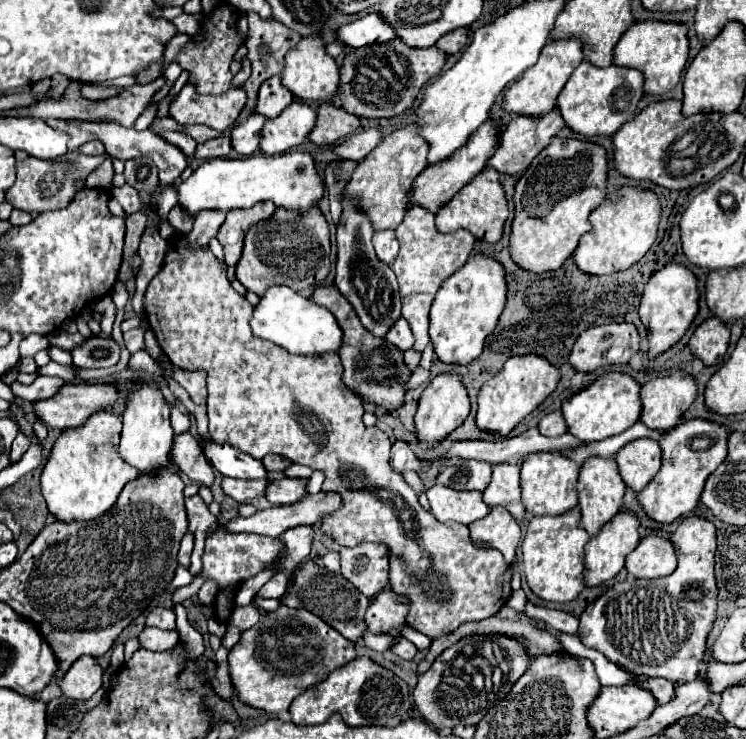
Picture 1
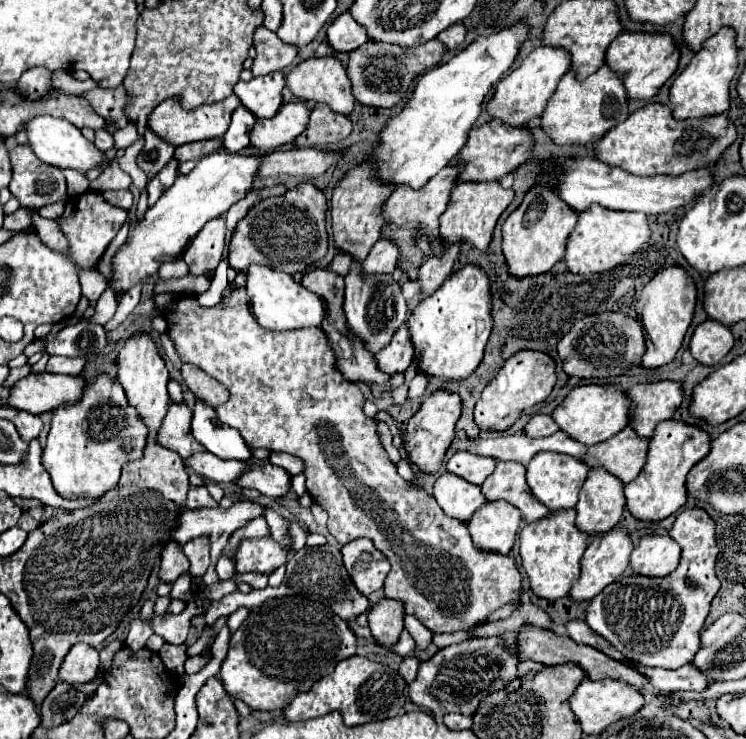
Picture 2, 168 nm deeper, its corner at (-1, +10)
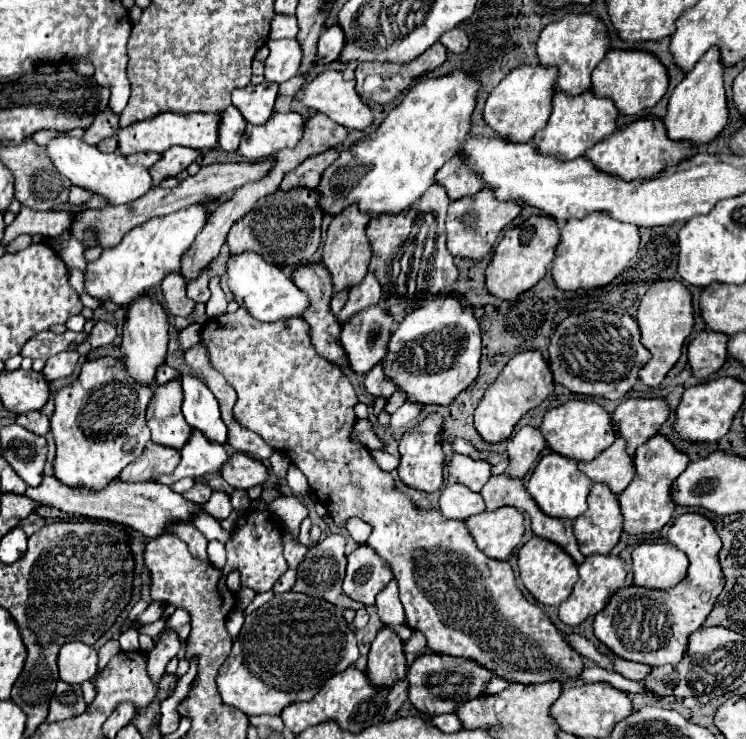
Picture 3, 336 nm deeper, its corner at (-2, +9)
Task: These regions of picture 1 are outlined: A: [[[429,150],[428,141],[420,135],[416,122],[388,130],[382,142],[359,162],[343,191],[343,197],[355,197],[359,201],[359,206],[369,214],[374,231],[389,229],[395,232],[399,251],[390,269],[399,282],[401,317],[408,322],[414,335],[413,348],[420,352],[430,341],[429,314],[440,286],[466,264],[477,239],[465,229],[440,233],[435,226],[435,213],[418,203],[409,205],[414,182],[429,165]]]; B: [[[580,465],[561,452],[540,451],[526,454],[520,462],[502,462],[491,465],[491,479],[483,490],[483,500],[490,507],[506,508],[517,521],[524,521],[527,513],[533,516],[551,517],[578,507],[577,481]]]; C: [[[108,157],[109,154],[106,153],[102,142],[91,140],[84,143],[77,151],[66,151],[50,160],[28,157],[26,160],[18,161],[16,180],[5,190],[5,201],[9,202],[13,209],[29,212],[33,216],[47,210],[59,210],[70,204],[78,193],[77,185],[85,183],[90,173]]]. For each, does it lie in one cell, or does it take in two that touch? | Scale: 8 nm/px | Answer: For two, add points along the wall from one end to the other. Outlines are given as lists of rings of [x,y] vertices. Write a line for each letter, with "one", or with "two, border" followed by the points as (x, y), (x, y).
A: two, border (409, 205), (402, 218), (393, 231)
B: two, border (519, 462), (518, 483), (520, 498), (526, 513)
C: two, border (77, 150), (88, 155), (105, 153)

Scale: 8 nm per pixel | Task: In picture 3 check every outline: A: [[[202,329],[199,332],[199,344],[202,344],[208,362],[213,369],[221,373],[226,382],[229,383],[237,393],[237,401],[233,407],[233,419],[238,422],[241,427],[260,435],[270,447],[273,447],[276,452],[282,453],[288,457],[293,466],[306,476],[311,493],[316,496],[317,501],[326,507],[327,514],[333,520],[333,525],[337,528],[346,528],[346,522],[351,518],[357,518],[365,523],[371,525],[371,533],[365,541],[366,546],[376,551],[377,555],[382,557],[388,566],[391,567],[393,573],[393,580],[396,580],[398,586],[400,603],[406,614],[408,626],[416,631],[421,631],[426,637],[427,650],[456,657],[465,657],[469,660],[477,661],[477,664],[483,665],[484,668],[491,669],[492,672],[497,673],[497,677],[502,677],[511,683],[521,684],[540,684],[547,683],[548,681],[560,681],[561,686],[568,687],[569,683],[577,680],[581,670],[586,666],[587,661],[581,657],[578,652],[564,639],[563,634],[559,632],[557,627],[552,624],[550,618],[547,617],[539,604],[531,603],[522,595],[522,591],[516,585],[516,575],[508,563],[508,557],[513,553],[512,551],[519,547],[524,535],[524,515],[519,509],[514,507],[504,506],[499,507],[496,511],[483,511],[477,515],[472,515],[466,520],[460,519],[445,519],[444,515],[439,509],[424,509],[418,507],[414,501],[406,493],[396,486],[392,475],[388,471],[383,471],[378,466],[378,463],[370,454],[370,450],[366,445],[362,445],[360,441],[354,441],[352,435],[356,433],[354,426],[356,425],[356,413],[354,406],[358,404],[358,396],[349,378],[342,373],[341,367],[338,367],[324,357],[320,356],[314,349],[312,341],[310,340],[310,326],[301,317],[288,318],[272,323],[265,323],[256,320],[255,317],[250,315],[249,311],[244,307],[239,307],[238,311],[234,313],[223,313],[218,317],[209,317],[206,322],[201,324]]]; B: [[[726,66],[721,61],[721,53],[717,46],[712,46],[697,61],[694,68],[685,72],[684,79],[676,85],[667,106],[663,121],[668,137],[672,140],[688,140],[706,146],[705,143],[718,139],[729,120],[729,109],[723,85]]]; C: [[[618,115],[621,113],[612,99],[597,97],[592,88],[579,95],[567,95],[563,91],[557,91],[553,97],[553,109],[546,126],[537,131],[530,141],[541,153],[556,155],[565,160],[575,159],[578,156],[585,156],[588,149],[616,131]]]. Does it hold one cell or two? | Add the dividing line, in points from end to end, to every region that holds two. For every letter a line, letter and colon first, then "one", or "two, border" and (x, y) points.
A: two, border (465, 520), (467, 531), (473, 541), (487, 556), (507, 560)
B: one
C: one

